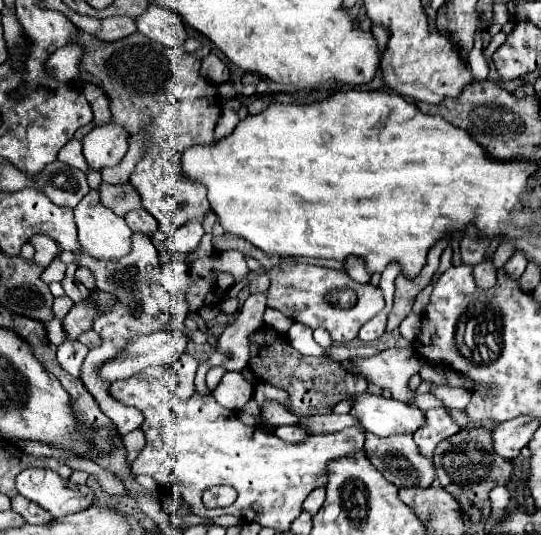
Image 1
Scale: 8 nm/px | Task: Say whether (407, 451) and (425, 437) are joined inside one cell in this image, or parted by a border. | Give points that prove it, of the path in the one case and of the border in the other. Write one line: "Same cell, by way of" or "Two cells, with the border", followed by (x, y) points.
Two cells, with the border (413, 435), (419, 454), (433, 461)

